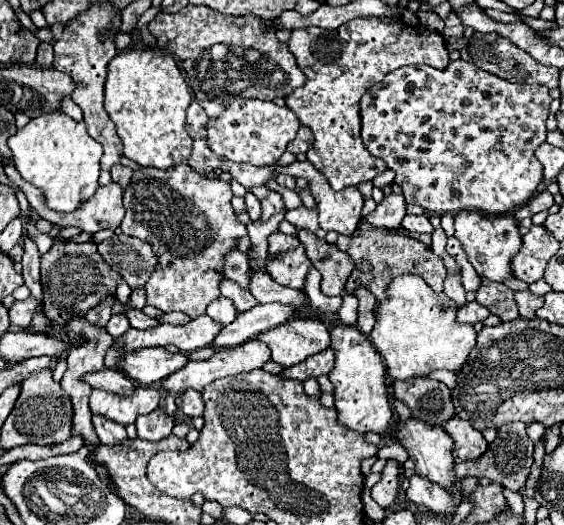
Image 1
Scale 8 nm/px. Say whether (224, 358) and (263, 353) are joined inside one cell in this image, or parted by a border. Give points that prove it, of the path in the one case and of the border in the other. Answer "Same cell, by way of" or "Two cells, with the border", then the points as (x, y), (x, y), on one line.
Same cell, by way of (243, 357)

